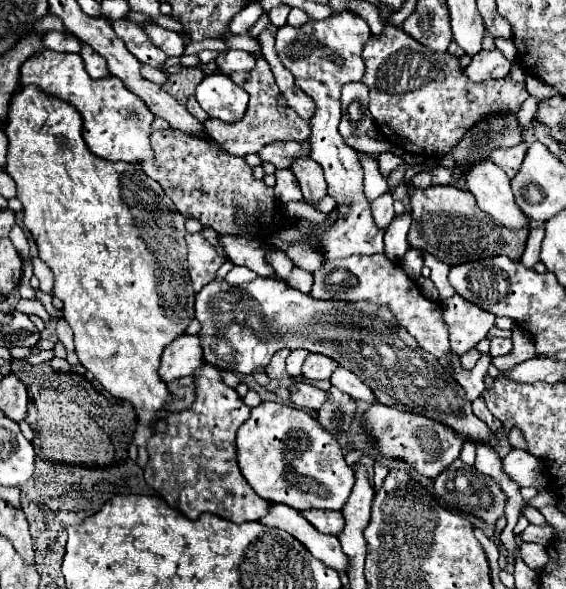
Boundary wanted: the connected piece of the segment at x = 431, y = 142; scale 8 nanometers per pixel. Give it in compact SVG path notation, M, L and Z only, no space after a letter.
M386 23L382 35L366 43L364 55L366 75L362 83L370 89L368 109L376 127L388 143L408 153L440 157L484 115L506 109L516 113L528 97L528 91L510 77L472 83L458 67L458 57L426 49L396 25Z

